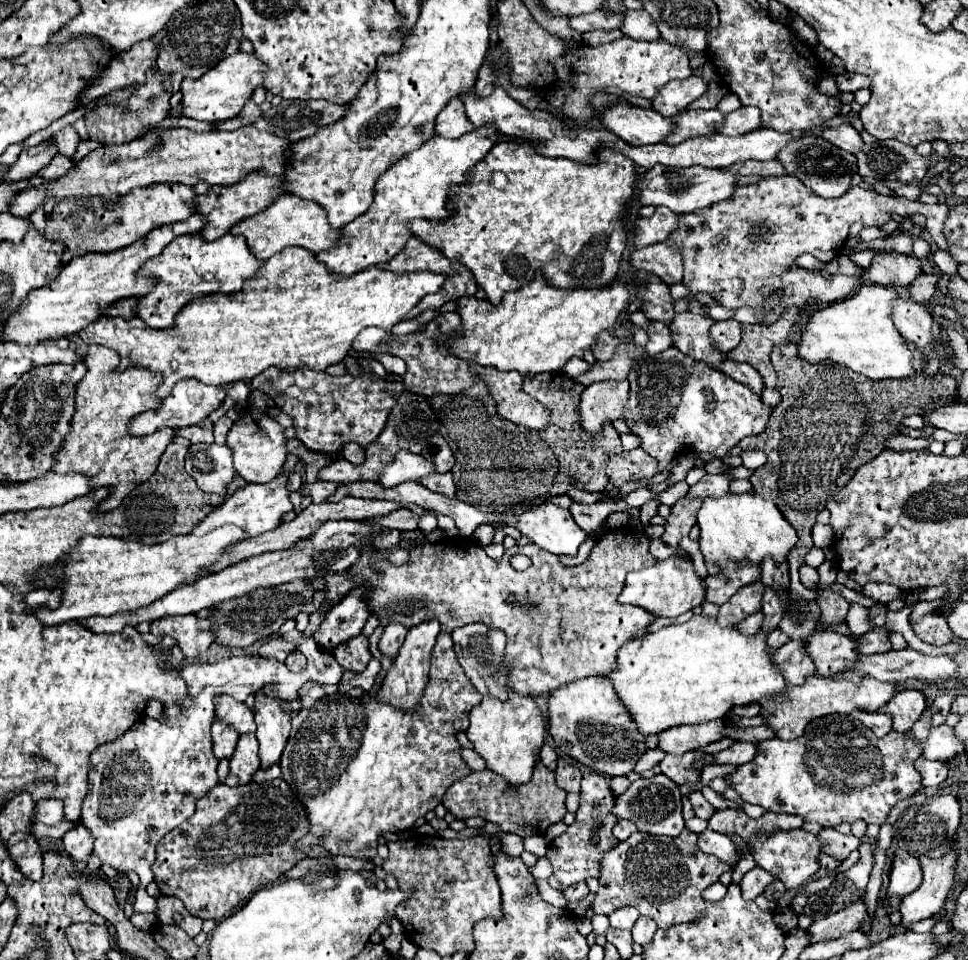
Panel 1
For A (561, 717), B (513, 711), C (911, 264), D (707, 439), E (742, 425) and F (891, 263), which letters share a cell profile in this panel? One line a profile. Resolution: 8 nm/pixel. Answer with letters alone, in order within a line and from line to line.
A
B
C F
D E

